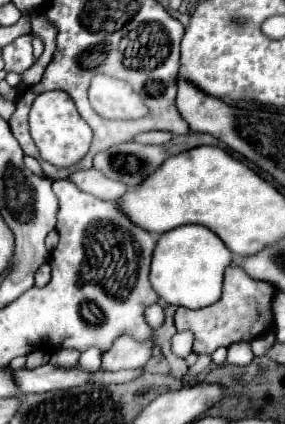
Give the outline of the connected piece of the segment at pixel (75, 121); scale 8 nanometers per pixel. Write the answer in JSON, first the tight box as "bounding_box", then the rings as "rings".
{"bounding_box":[29,90,91,168],"rings":[[[63,90],[43,92],[35,98],[29,114],[29,126],[31,126],[31,136],[41,152],[41,158],[59,168],[69,168],[71,164],[81,160],[89,150],[91,130],[87,122],[77,114],[77,108],[69,98],[69,94],[65,94]]]}

